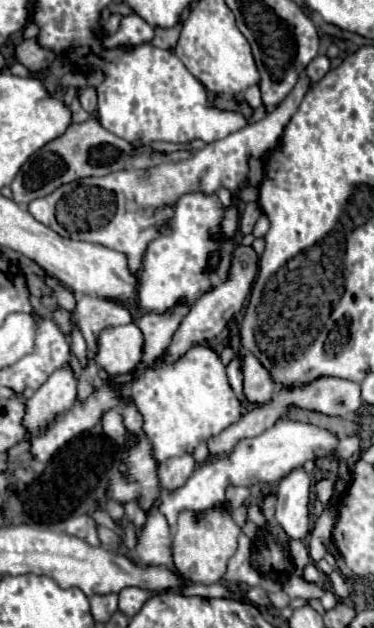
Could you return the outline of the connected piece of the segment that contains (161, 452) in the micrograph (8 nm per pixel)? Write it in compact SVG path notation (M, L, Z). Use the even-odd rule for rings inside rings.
M206 347L190 349L172 365L156 363L150 367L132 385L132 399L144 417L144 433L154 443L158 463L180 455L180 451L196 449L200 441L218 435L242 417L242 407L226 379L226 367Z

